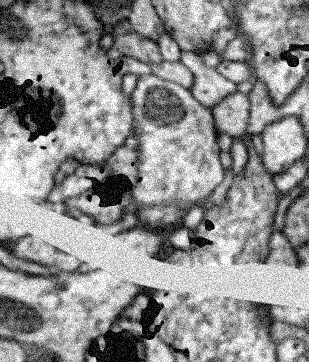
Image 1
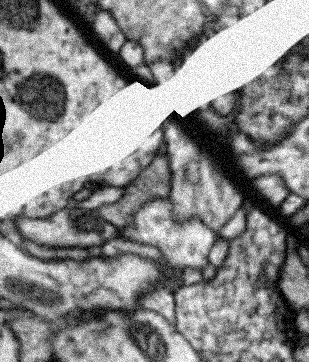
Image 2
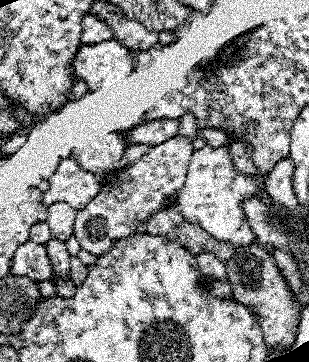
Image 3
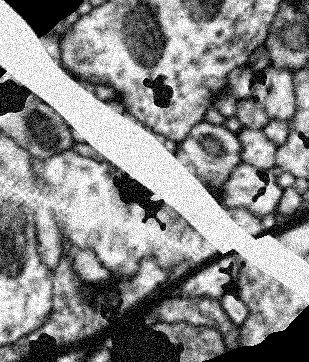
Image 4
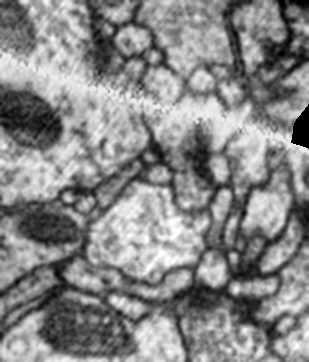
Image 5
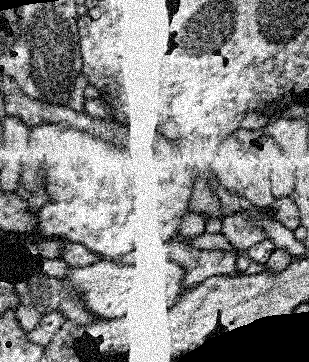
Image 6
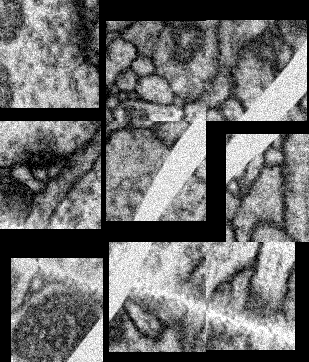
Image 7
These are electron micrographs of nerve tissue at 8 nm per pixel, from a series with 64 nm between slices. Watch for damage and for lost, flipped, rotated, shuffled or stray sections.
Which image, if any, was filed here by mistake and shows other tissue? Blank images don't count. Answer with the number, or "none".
none

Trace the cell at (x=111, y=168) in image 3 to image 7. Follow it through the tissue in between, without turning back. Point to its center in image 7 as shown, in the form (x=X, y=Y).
(x=265, y=204)

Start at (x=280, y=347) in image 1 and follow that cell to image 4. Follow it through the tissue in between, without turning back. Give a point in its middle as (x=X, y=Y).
(x=98, y=360)

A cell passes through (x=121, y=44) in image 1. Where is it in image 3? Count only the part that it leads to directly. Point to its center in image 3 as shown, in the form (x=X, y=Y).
(x=60, y=259)

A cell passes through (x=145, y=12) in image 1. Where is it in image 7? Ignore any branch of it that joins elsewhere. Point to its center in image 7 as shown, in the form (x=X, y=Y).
(x=119, y=56)

